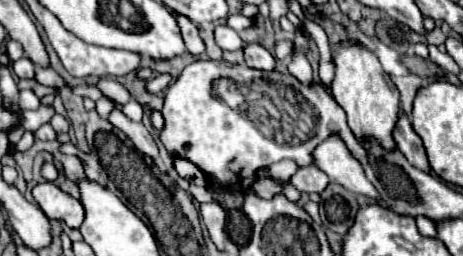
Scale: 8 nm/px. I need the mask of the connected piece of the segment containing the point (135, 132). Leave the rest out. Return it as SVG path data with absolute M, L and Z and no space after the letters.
M113 109L109 113L109 123L113 123L117 129L121 129L135 143L135 147L141 153L145 153L149 157L157 157L159 155L159 149L157 149L151 133L145 129L143 123L133 123L129 117L123 115L121 109Z

